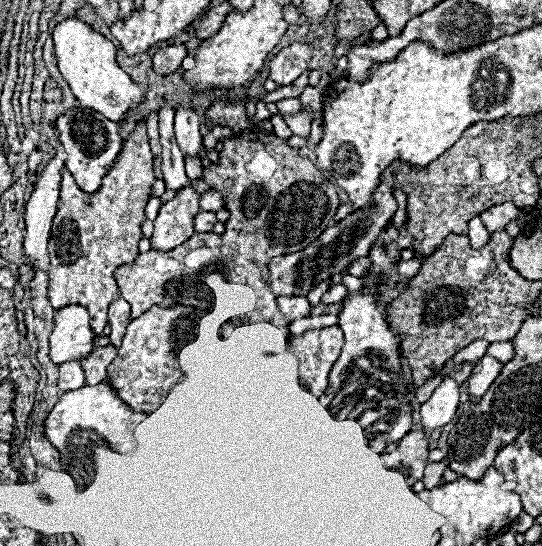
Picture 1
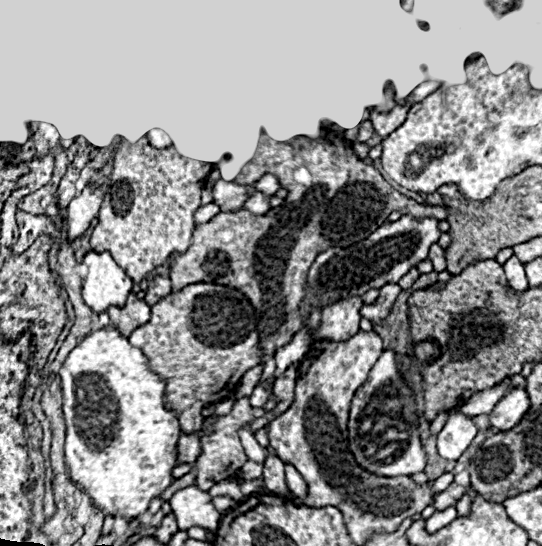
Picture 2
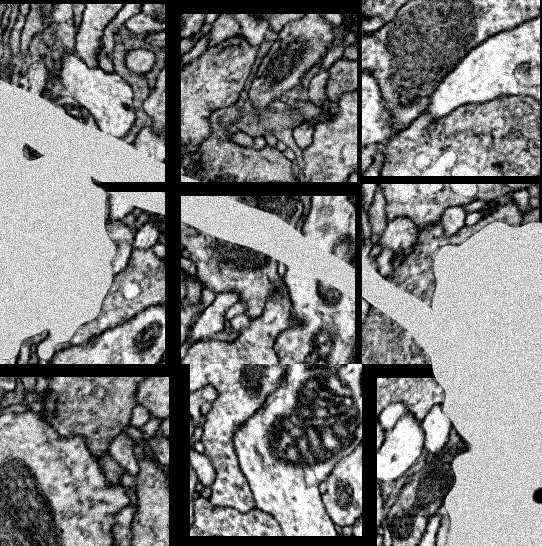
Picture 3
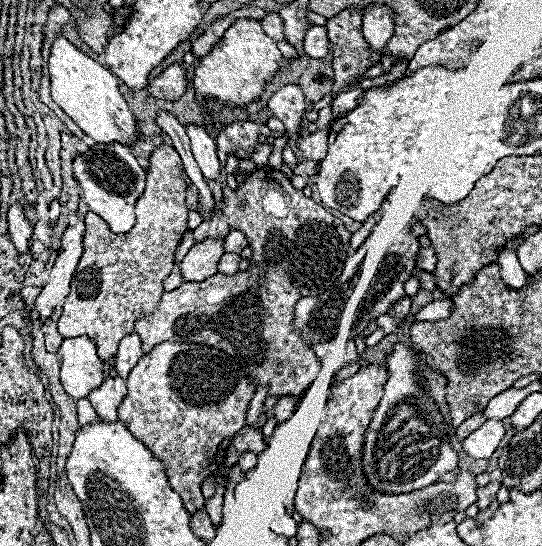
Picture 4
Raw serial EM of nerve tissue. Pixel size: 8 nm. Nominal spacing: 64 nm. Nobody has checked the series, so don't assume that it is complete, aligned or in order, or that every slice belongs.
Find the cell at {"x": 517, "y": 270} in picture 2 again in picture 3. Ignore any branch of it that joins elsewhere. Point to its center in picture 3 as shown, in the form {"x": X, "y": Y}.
{"x": 454, "y": 219}

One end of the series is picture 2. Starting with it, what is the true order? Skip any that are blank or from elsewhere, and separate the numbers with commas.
2, 4, 1, 3

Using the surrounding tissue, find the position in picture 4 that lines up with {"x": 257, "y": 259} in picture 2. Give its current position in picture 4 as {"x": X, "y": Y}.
{"x": 225, "y": 317}

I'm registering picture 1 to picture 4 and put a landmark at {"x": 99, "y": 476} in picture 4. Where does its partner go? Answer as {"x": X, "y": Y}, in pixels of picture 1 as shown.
{"x": 75, "y": 430}

